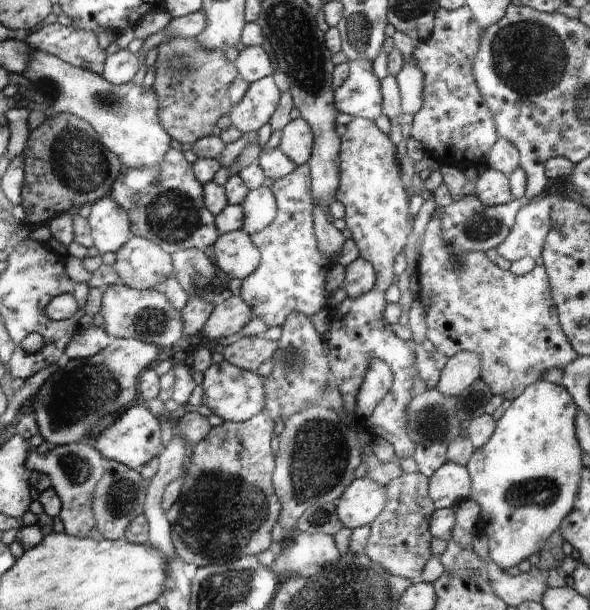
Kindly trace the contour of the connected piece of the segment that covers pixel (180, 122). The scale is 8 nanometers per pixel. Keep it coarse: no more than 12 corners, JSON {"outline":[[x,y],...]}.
{"outline":[[195,38],[158,47],[159,122],[178,143],[216,135],[239,77]]}

